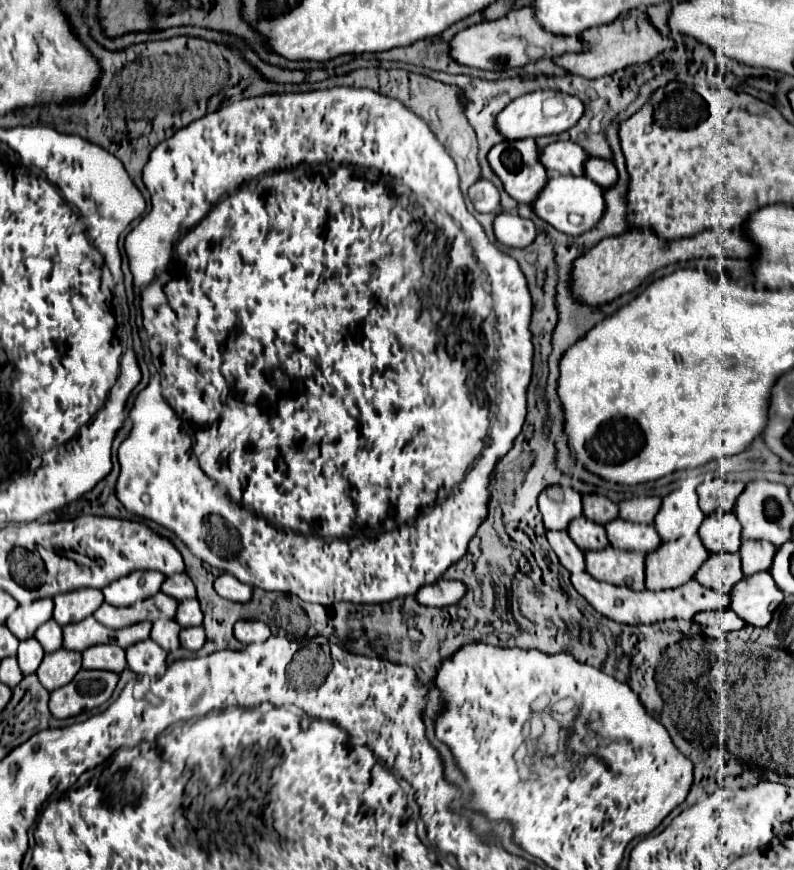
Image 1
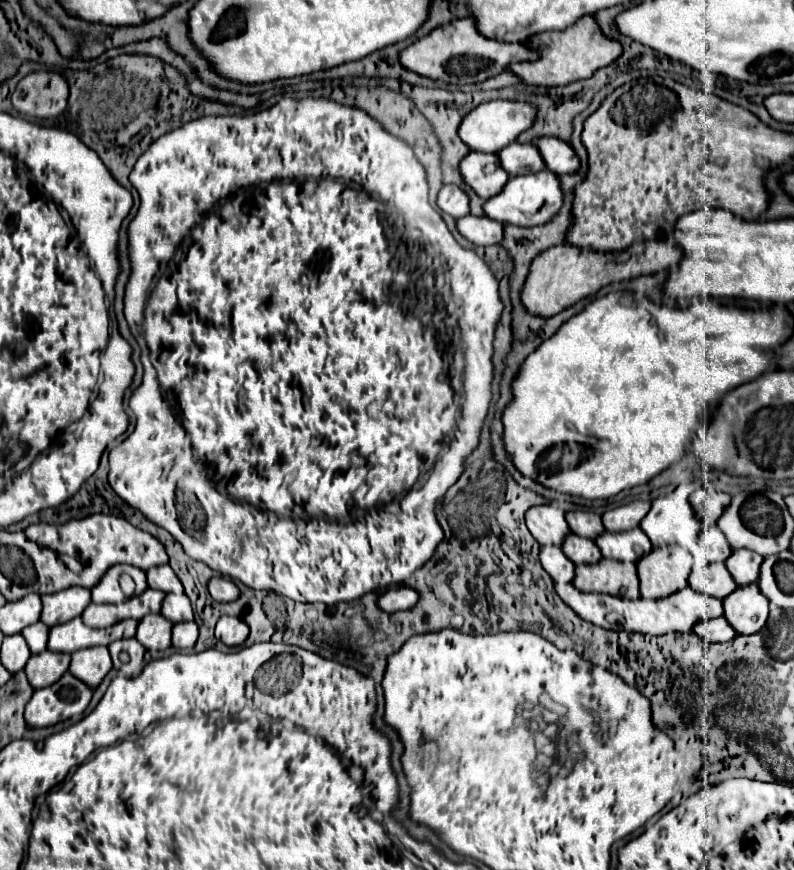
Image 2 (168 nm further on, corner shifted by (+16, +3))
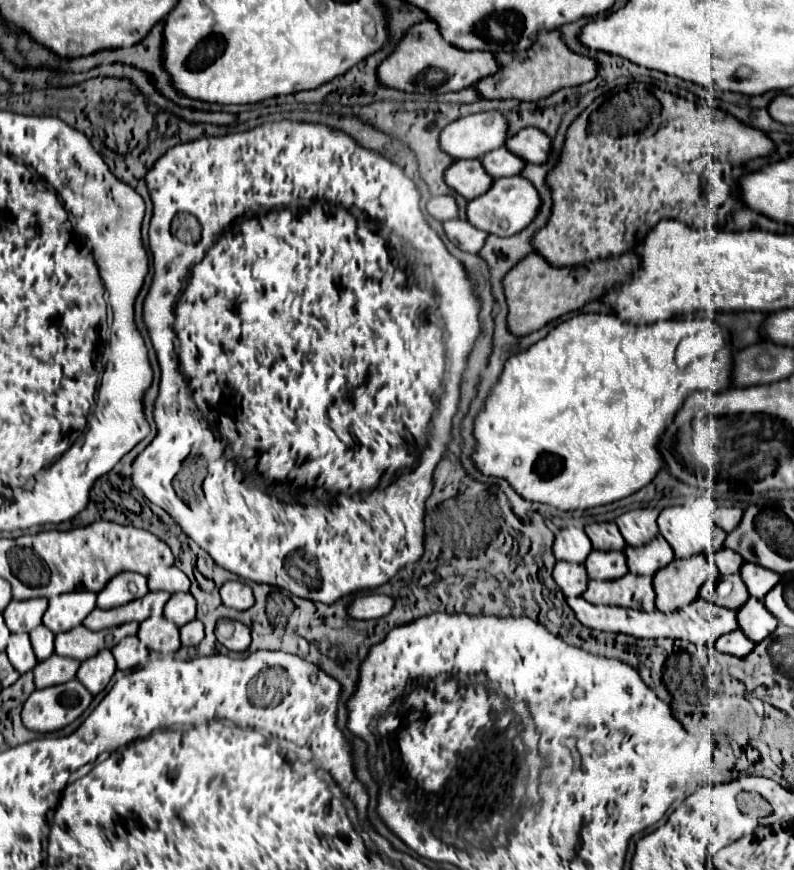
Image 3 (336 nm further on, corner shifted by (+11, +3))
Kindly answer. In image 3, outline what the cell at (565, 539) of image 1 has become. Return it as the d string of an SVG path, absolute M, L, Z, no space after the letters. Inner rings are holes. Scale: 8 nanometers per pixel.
M559 560L553 568L553 578L563 590L565 598L581 596L587 588L587 572L583 564L569 564L565 560Z

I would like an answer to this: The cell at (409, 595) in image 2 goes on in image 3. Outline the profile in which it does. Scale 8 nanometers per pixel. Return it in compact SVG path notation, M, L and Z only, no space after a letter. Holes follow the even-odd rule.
M367 594L367 596L359 596L351 602L349 614L357 620L373 620L373 618L387 616L393 610L393 606L395 606L395 598L391 598L391 596Z

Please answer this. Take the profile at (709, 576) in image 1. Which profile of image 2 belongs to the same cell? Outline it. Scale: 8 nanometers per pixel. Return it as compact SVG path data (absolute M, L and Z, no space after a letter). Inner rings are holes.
M710 564L704 572L692 572L688 582L690 582L690 588L694 588L706 596L720 598L720 600L738 588L724 564Z

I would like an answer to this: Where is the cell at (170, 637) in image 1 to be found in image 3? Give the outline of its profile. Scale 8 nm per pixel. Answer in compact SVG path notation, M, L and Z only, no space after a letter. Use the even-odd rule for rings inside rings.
M151 616L149 620L141 622L139 626L139 640L155 652L177 652L181 648L179 642L179 628L165 620L165 616Z

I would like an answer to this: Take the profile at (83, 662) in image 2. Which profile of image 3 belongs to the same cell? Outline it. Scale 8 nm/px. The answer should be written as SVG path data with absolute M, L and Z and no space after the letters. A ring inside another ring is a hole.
M111 650L97 652L89 660L83 660L77 670L77 680L95 696L105 690L111 676L115 674L115 658Z

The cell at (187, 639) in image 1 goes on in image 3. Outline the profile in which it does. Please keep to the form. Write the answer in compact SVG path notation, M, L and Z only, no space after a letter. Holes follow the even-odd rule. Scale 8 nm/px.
M191 620L189 624L181 626L181 644L183 646L197 646L203 640L203 624L199 620Z

